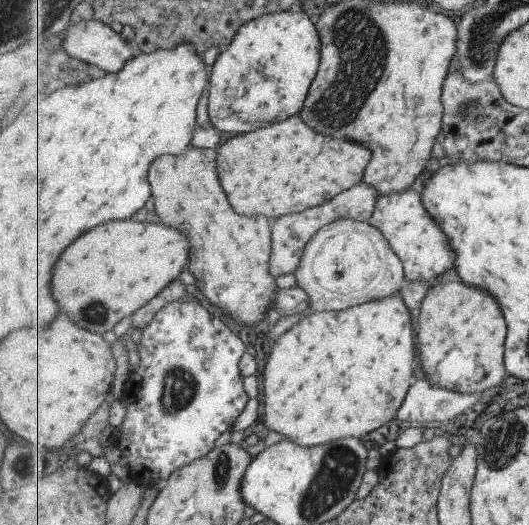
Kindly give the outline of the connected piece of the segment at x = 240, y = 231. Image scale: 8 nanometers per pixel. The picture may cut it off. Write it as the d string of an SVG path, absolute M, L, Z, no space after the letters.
M191 145L183 155L177 155L177 157L175 157L175 155L161 155L161 157L157 157L157 159L155 159L155 165L151 165L151 187L153 187L153 197L155 197L157 215L161 217L161 221L167 221L167 225L173 225L173 223L175 223L175 225L183 225L181 231L183 231L183 233L185 233L185 231L191 233L191 241L195 241L195 243L189 245L189 249L191 249L191 271L193 271L192 275L195 277L197 289L201 291L208 301L217 307L219 311L221 310L221 313L227 315L227 317L231 317L236 323L241 323L245 326L251 325L251 327L255 329L257 328L255 322L261 321L261 319L265 320L264 314L273 319L275 316L276 297L280 290L279 287L277 287L277 283L275 283L277 277L271 275L271 265L269 265L269 261L271 261L271 251L273 251L273 223L271 223L267 217L263 217L263 215L259 215L259 217L239 215L239 213L231 207L231 203L229 203L229 199L227 199L227 195L225 195L225 191L223 191L219 173L217 173L217 151L215 151L215 149L195 149L195 147Z

